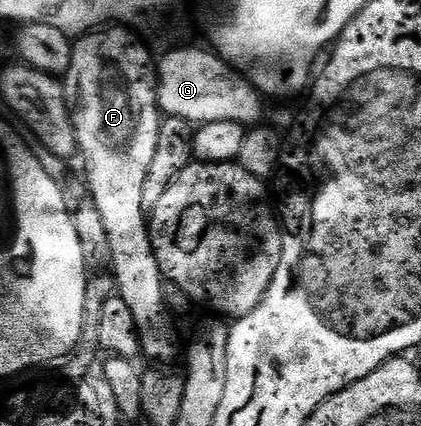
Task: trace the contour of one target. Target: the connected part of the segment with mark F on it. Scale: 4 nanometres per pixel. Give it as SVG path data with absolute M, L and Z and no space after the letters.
M93 29L90 30L88 33L82 34L85 35L82 37L81 40L76 40L76 42L73 43L73 56L71 57L71 65L68 67L68 69L65 71L65 74L63 76L63 86L65 88L65 100L67 101L67 105L69 106L69 115L73 119L73 132L75 133L75 137L77 138L77 150L79 152L80 158L85 158L85 179L87 182L89 182L89 193L87 193L88 198L93 201L94 205L96 205L99 209L99 214L101 217L103 217L103 224L104 228L107 231L107 238L108 238L108 244L111 245L111 274L113 277L113 280L117 283L117 290L116 294L121 296L121 299L123 301L127 301L127 306L130 307L131 313L135 317L135 321L137 322L137 329L138 331L144 333L141 336L141 346L143 348L144 354L147 356L150 355L151 358L153 358L153 361L157 361L160 359L157 359L160 357L160 355L173 355L177 351L177 347L175 344L173 344L173 339L169 335L164 335L163 332L168 329L169 323L167 320L165 320L165 315L167 316L167 308L165 306L164 301L164 282L163 282L163 276L161 273L161 267L159 264L157 264L157 258L153 255L153 239L151 236L149 236L149 224L147 222L147 212L143 209L143 180L147 178L147 169L149 166L151 166L151 157L155 157L155 141L159 141L159 129L161 128L161 120L163 118L162 112L159 110L157 106L157 88L155 86L155 75L154 72L151 70L151 63L149 67L149 51L147 48L144 47L141 43L136 43L135 40L132 39L131 36L128 35L130 32L125 29L117 29L121 31L105 31L109 29Z

